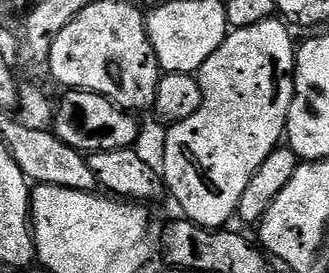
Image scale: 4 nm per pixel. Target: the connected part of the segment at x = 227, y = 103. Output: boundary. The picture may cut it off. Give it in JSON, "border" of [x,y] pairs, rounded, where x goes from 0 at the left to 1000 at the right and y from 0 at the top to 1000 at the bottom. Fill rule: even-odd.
{"border":[[[833,62],[821,73],[809,73],[796,88],[772,88],[760,103],[705,110],[675,165],[657,179],[650,205],[638,205],[638,220],[626,220],[626,234],[614,234],[614,249],[602,264],[614,352],[620,355],[614,366],[614,396],[602,396],[602,410],[590,410],[590,425],[578,425],[578,440],[529,447],[508,465],[511,495],[498,505],[492,663],[508,707],[514,714],[523,707],[526,733],[559,766],[556,795],[568,802],[568,810],[596,813],[602,824],[626,832],[629,842],[690,832],[696,817],[702,817],[693,810],[699,810],[702,799],[714,802],[720,795],[736,711],[748,703],[748,674],[760,674],[772,630],[784,630],[784,615],[796,615],[809,571],[821,571],[821,557],[833,557],[854,531],[875,458],[881,381],[900,348],[900,190],[906,168],[897,150],[888,158],[888,125],[875,106],[881,106],[881,95],[872,77],[854,73],[848,62]]]}

